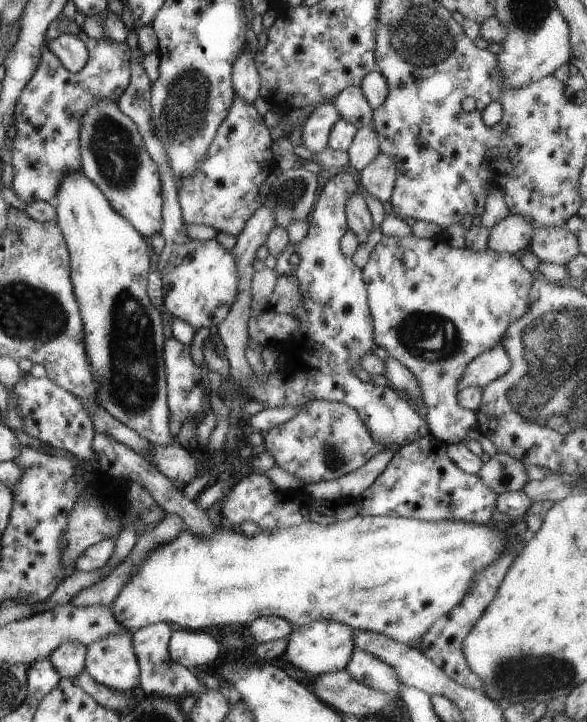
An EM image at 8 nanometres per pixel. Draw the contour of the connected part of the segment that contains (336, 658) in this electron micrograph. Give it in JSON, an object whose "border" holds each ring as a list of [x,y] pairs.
{"border":[[[332,620],[307,622],[303,626],[295,627],[287,638],[289,640],[285,644],[283,657],[291,664],[291,669],[306,677],[343,669],[355,648],[353,629]]]}

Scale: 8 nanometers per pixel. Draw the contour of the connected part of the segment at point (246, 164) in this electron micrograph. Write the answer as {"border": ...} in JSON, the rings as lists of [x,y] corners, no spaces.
{"border":[[[233,92],[233,102],[227,116],[221,120],[205,156],[195,164],[195,172],[181,178],[177,186],[179,221],[182,227],[189,224],[205,224],[218,232],[237,236],[245,221],[262,205],[259,188],[276,167],[271,153],[270,130],[253,105],[245,104]]]}

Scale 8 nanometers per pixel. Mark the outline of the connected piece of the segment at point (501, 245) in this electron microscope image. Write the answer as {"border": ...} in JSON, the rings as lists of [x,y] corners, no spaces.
{"border":[[[509,213],[503,220],[489,228],[487,250],[518,255],[525,251],[533,232],[535,227],[529,224],[529,220],[525,220],[519,214]]]}

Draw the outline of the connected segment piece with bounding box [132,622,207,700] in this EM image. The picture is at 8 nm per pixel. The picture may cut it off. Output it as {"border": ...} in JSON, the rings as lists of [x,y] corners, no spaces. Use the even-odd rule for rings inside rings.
{"border":[[[156,622],[132,631],[133,652],[137,656],[139,665],[139,688],[145,692],[146,696],[159,696],[159,698],[172,698],[180,700],[184,696],[191,695],[196,698],[201,692],[205,692],[207,687],[195,676],[192,670],[171,662],[168,654],[168,640],[171,636],[171,626],[164,622]]]}

